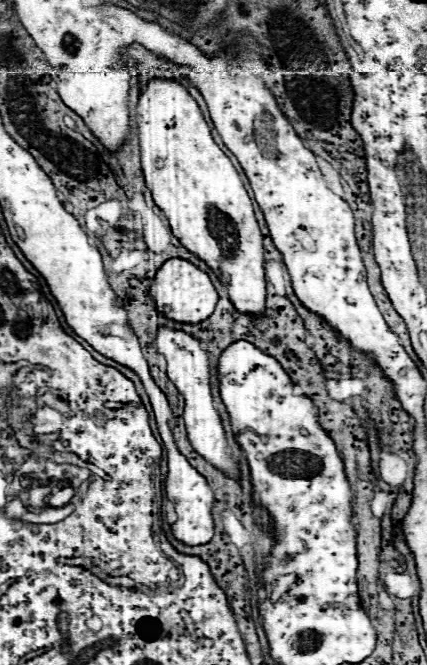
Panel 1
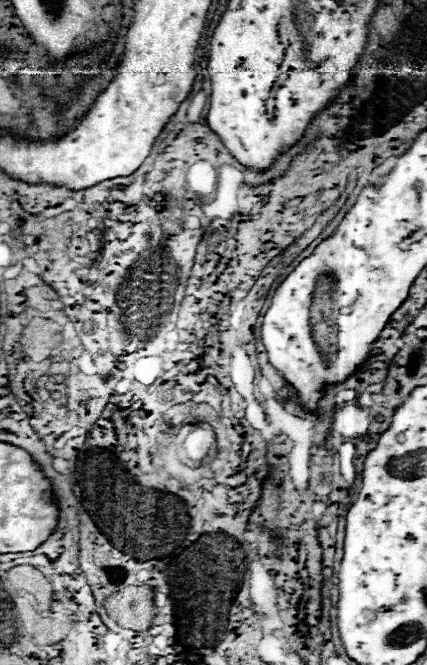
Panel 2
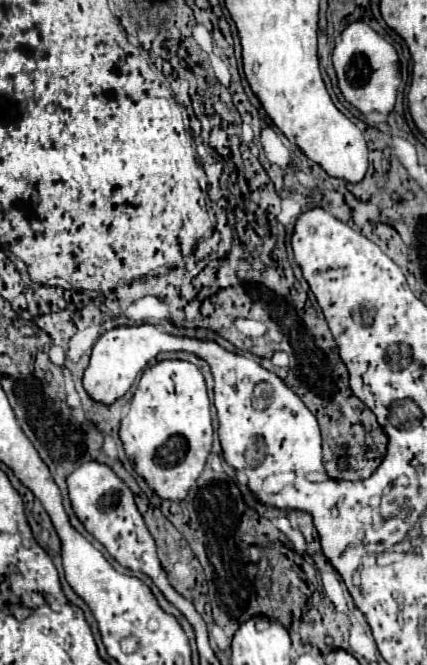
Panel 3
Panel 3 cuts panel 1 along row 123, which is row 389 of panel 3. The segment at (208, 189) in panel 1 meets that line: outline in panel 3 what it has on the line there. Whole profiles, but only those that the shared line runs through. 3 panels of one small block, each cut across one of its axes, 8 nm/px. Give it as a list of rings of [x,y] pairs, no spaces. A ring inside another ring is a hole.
[[[162,360],[143,373],[130,404],[130,412],[120,422],[120,440],[126,456],[132,460],[134,470],[162,500],[184,500],[188,490],[196,484],[204,470],[206,458],[212,448],[212,416],[206,382],[198,366],[180,360]]]

